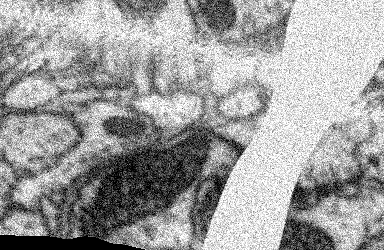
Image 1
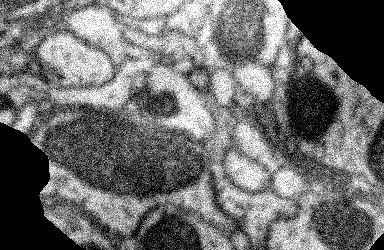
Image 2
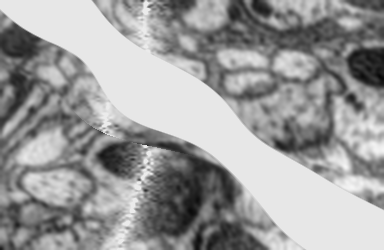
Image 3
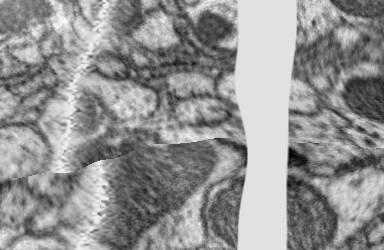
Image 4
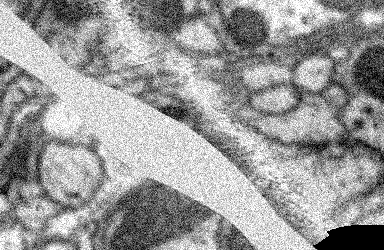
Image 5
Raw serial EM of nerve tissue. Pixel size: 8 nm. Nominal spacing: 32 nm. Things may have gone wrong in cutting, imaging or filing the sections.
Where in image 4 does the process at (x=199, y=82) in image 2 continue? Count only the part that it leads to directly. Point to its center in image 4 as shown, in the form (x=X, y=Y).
(x=112, y=68)

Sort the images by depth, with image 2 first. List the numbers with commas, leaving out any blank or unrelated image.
2, 5, 1, 4, 3

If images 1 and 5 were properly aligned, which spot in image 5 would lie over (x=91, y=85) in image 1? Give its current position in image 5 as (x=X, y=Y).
(x=138, y=75)

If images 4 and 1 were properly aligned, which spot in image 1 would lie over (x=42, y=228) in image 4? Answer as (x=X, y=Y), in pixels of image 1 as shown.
(x=28, y=197)

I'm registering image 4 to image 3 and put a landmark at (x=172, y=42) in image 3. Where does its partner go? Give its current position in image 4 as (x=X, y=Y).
(x=128, y=61)

